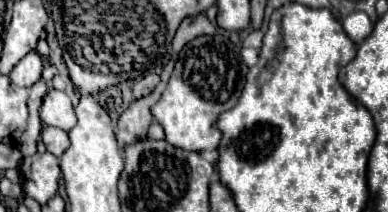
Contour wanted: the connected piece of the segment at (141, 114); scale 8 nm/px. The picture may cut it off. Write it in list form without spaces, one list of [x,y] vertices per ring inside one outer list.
[[[138,99],[134,101],[118,119],[116,125],[116,137],[120,149],[128,147],[130,143],[136,143],[146,137],[146,131],[152,123],[152,113],[150,113],[150,99]]]

